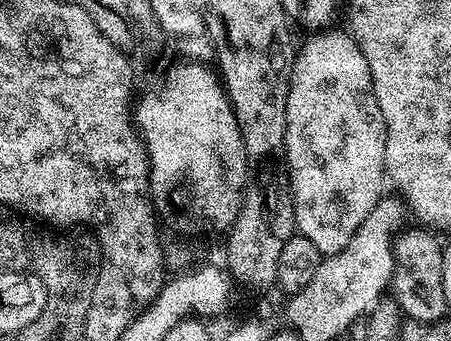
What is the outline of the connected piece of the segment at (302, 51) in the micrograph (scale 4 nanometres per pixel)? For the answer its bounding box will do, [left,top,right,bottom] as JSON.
[279,25,384,253]

